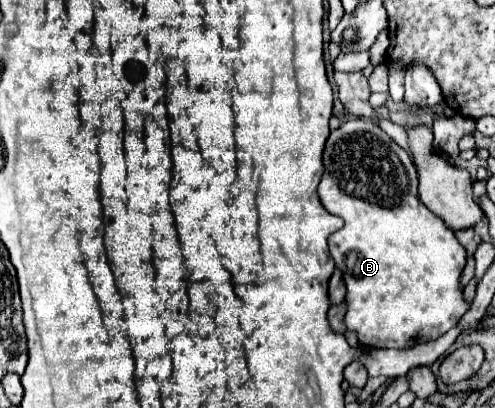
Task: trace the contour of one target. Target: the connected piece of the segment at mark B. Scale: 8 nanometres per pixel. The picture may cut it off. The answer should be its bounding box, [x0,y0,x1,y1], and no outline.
[319,118,471,348]

